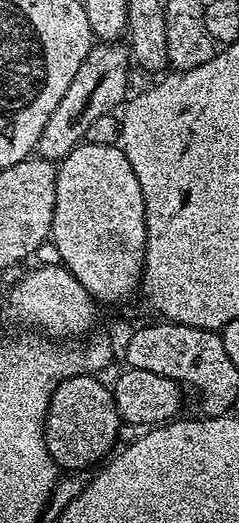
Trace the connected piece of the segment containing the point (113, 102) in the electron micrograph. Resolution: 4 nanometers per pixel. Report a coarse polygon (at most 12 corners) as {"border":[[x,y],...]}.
{"border":[[127,43],[86,54],[36,152],[59,162],[129,95]]}

